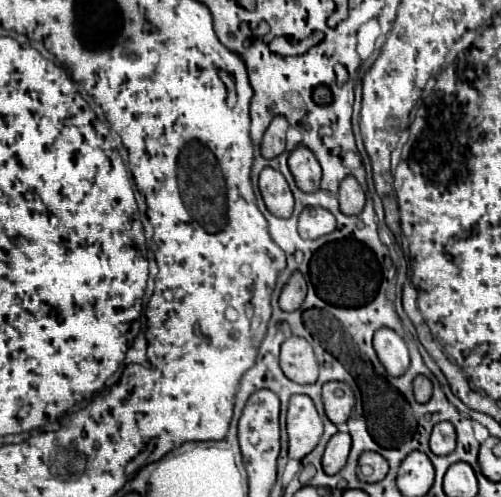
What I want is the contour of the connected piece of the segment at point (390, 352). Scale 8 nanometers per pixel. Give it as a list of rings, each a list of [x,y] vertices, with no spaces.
[[[387,327],[377,329],[375,337],[373,337],[373,347],[389,375],[399,377],[407,371],[407,367],[409,367],[407,345],[393,329],[387,329]]]

